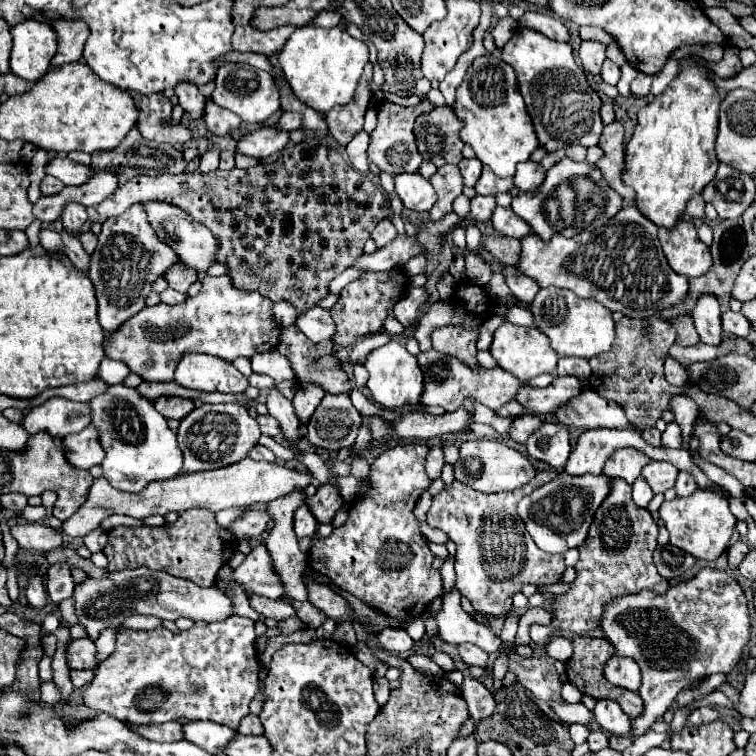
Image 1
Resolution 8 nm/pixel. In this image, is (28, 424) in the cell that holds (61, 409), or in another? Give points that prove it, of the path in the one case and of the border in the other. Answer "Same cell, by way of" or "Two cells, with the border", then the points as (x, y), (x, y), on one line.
Same cell, by way of (40, 420)

